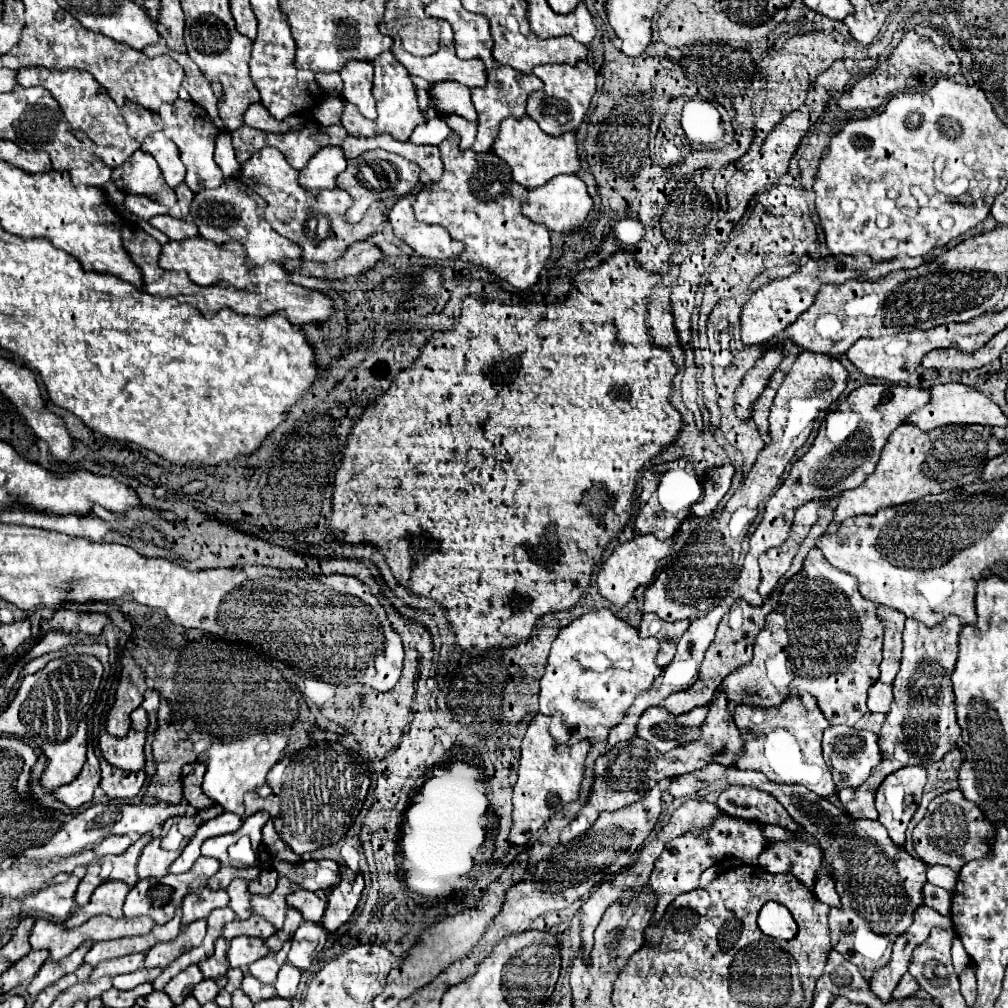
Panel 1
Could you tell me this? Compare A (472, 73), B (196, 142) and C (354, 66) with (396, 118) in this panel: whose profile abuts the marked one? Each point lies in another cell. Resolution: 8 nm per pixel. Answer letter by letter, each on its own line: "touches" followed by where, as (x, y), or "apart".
A: touches (400, 63)
B: apart
C: touches (373, 94)

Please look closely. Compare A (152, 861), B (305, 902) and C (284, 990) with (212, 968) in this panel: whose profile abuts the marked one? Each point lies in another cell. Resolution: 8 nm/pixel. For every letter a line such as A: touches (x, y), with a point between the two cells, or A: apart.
A: apart
B: apart
C: apart

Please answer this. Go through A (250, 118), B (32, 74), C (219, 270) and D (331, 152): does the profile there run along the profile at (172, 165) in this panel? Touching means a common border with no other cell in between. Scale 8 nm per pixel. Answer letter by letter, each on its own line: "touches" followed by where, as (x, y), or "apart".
A: apart
B: touches (147, 136)
C: apart
D: apart

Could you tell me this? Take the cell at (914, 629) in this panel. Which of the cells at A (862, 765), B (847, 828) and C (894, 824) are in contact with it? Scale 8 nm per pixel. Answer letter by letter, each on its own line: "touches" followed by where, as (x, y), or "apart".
A: touches (871, 770)
B: touches (857, 819)
C: touches (885, 778)

